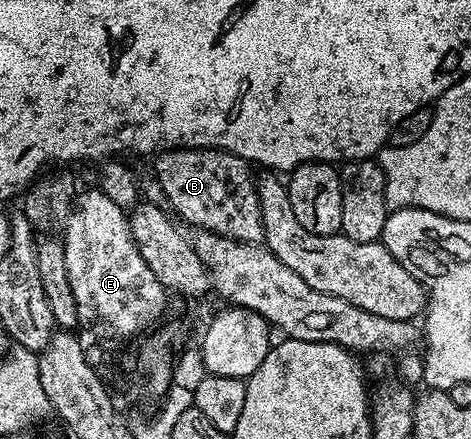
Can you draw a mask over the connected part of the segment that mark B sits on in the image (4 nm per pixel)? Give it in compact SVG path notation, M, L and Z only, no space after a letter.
M172 149L159 152L153 161L154 173L158 176L156 185L162 191L165 204L187 226L189 226L188 224L198 225L194 227L247 243L258 243L263 240L258 183L251 162L245 161L240 155L232 155L223 149Z

